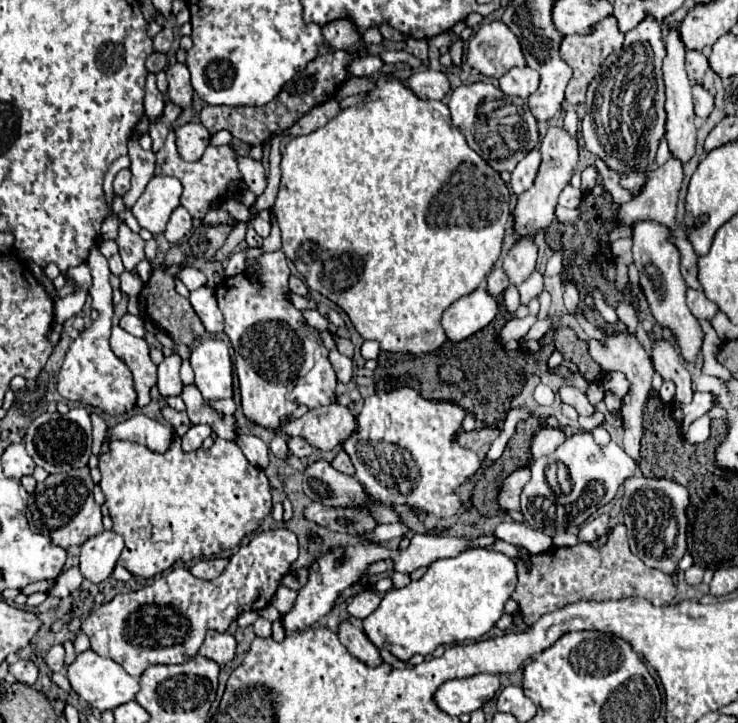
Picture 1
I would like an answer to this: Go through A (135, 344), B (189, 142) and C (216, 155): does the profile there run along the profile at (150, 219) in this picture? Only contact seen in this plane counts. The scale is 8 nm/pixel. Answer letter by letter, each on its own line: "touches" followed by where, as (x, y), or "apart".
A: apart
B: apart
C: touches (178, 181)

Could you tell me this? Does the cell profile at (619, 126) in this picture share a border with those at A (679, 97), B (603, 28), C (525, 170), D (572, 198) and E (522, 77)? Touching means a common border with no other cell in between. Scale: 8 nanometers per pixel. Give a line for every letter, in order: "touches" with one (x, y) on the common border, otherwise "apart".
A: touches (664, 85)
B: touches (600, 67)
C: apart
D: apart
E: apart

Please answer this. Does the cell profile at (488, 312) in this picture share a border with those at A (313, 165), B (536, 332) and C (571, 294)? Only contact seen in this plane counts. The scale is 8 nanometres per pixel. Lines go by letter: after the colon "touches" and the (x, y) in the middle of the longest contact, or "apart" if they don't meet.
A: touches (450, 305)
B: apart
C: apart

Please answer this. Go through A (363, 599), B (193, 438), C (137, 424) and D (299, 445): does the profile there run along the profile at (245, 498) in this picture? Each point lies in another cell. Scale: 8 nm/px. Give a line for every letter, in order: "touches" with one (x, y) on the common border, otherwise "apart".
A: apart
B: touches (187, 451)
C: touches (146, 445)
D: apart

